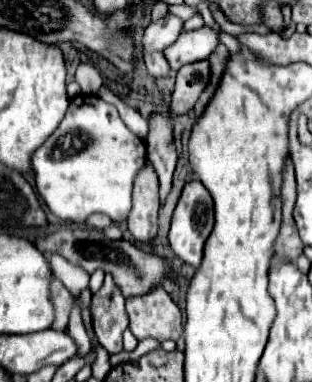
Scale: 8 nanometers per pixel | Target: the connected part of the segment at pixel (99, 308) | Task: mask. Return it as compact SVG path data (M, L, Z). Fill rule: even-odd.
M107 273L101 289L93 295L91 301L93 313L93 329L99 343L109 353L121 353L123 343L121 335L127 329L127 313L125 313L125 297L115 285L113 277Z

